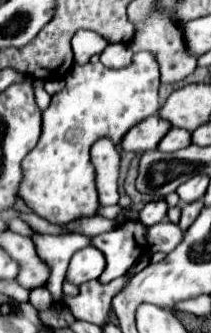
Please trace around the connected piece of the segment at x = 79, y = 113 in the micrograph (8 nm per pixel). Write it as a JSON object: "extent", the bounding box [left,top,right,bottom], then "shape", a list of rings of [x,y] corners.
{"extent":[17,52,161,226],"shape":[[[153,52],[133,54],[133,62],[119,70],[105,68],[101,62],[97,62],[97,64],[87,62],[83,66],[75,64],[65,76],[65,88],[53,96],[49,108],[41,114],[41,122],[43,122],[41,140],[37,142],[33,152],[29,152],[25,156],[25,160],[21,162],[23,180],[21,180],[21,190],[17,192],[17,196],[37,216],[45,218],[51,224],[65,226],[79,218],[95,216],[99,210],[99,196],[97,196],[97,188],[95,188],[95,168],[89,160],[89,148],[101,136],[109,136],[121,152],[120,141],[123,134],[131,126],[141,122],[143,118],[159,112],[159,108],[161,108],[159,96],[157,96],[159,86],[161,86],[161,74],[159,74],[159,64],[157,64],[157,58],[153,56]]]}

